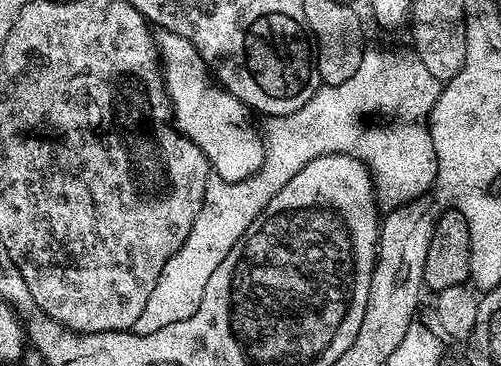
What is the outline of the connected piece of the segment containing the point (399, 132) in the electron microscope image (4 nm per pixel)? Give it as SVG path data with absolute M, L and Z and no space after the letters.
M370 46L362 53L360 66L356 70L356 74L352 74L352 78L348 78L348 82L319 87L318 92L312 94L312 98L308 98L308 102L304 102L304 106L300 106L300 110L296 110L292 114L269 117L265 121L266 132L264 128L266 157L260 166L260 170L255 176L250 176L246 180L241 180L235 184L229 184L227 180L219 180L217 178L207 180L206 193L204 194L204 202L202 203L200 214L188 234L184 246L172 258L168 258L168 262L156 282L156 290L152 290L152 294L148 298L148 306L144 306L144 314L140 314L140 318L136 318L133 331L139 332L139 334L153 334L155 330L160 330L163 326L172 326L172 322L184 322L184 318L192 318L192 314L196 314L196 306L200 306L200 298L204 298L204 286L208 286L208 278L212 278L212 274L216 271L216 266L220 266L220 262L224 262L224 258L228 258L228 250L232 250L232 246L236 246L236 242L240 242L240 238L246 233L248 226L252 226L254 219L262 213L264 206L268 206L268 202L272 198L276 198L276 194L280 194L280 190L284 190L284 186L288 186L288 182L292 182L292 178L296 178L296 174L300 174L300 170L304 170L304 166L308 166L308 162L312 162L312 158L320 158L333 152L339 152L340 154L354 156L362 161L370 172L371 178L374 179L374 194L377 203L386 210L396 208L399 204L408 204L410 201L418 199L419 196L427 195L430 189L434 187L434 179L438 173L436 150L432 146L432 134L430 133L430 115L432 114L432 106L436 106L436 98L442 92L442 86L443 81L432 78L432 73L424 67L424 62L420 62L420 58L412 50L406 49L405 52L402 48L394 48L391 52L381 52L380 49Z

